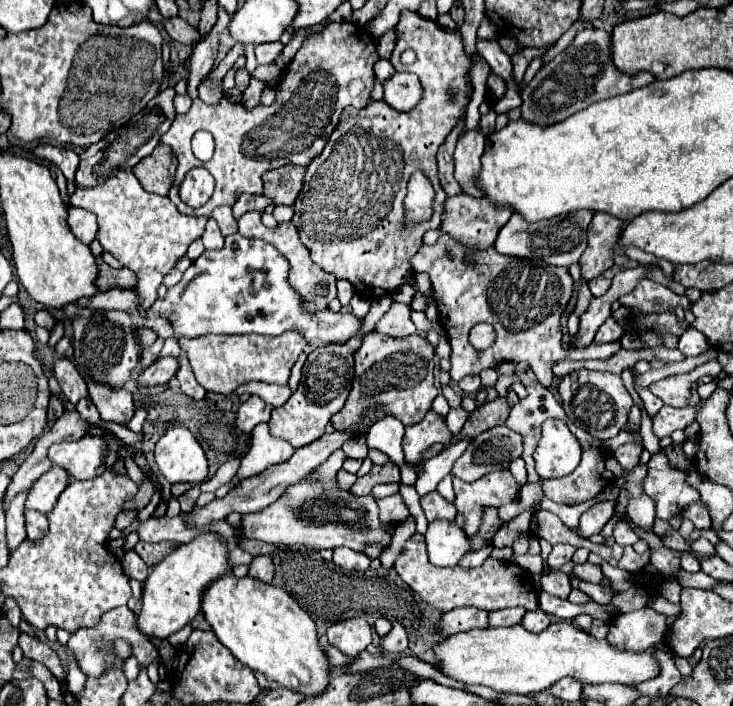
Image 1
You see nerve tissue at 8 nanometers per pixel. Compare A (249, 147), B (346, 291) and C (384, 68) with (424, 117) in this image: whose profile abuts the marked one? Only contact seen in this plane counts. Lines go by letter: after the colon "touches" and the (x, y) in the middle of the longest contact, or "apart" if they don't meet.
A: touches (323, 148)
B: touches (348, 281)
C: touches (393, 65)

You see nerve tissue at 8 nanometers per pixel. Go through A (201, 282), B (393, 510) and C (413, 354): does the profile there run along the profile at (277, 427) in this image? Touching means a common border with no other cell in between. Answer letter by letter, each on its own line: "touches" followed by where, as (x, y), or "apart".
A: touches (343, 341)
B: apart
C: touches (353, 379)

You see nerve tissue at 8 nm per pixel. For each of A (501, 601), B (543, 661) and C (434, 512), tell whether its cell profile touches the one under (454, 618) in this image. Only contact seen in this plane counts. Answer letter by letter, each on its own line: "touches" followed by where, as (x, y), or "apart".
A: touches (466, 606)
B: touches (465, 631)
C: apart

